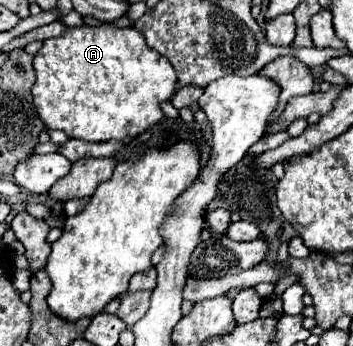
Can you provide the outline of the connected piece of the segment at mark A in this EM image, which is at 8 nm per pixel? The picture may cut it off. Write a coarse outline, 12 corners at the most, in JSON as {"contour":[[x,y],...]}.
{"contour":[[67,27],[33,59],[47,129],[163,119],[175,71],[135,27]]}

